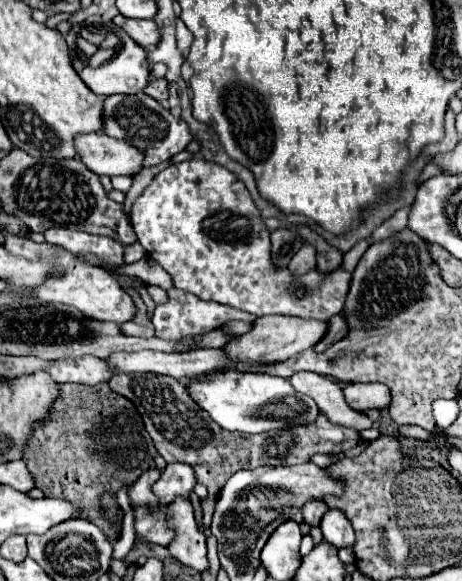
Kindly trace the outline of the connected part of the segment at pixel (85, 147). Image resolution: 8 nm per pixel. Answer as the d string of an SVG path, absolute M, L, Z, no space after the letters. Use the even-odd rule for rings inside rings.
M76 134L74 148L78 160L98 176L134 176L142 168L142 152L128 146L128 142L118 142L106 134Z

